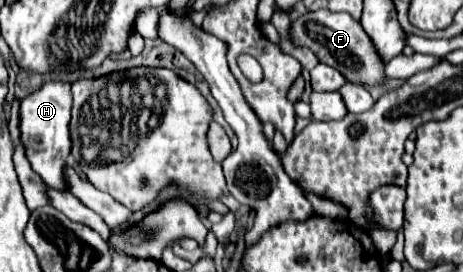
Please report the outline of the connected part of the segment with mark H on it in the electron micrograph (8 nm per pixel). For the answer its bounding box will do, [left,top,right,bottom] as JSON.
[21,79,71,191]

